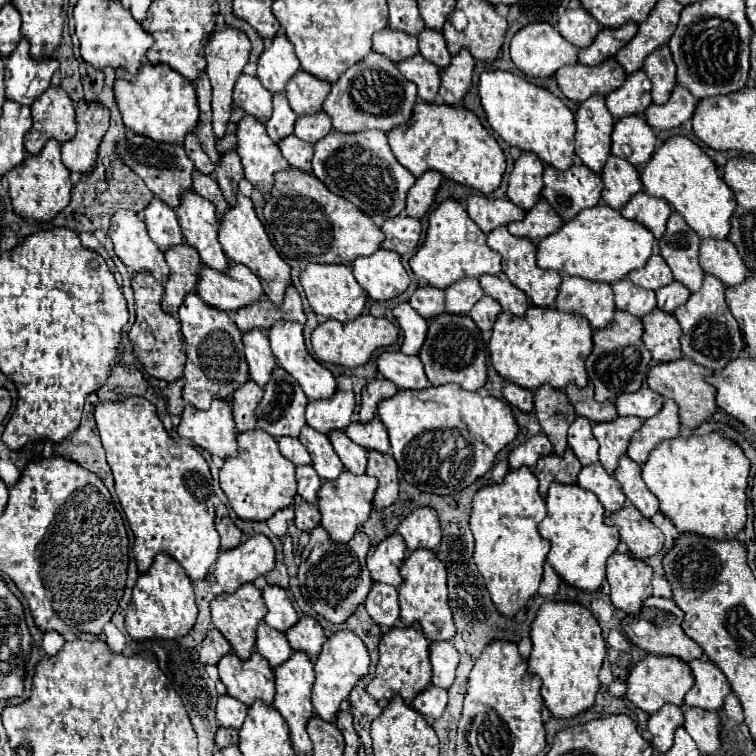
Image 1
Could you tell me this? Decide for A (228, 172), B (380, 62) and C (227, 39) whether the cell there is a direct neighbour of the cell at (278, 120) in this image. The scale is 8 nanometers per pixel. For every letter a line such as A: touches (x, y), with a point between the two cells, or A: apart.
A: apart
B: apart
C: apart

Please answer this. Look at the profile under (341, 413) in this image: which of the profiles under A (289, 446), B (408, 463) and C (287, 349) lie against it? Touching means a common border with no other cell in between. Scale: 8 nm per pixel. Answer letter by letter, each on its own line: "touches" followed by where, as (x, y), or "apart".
A: apart
B: apart
C: touches (323, 398)

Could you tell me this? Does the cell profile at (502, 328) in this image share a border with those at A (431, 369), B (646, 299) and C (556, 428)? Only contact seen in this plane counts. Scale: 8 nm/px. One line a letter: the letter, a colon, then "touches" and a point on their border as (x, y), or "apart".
A: touches (487, 355)
B: apart
C: touches (550, 386)

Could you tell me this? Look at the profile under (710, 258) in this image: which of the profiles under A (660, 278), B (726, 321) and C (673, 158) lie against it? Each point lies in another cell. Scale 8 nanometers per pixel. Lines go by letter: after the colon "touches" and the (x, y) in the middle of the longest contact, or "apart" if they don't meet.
A: apart
B: touches (716, 278)
C: touches (714, 238)

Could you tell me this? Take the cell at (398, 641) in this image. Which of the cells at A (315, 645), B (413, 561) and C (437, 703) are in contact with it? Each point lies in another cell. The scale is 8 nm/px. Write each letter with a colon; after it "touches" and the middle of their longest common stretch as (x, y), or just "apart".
A: apart
B: touches (419, 627)
C: touches (420, 693)

